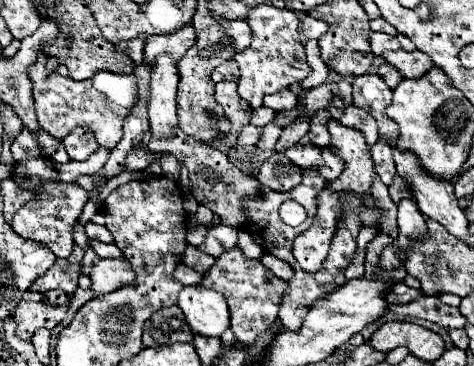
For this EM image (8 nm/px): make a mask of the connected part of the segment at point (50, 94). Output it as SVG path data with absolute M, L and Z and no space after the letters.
M40 53L36 63L28 67L40 129L56 139L64 139L74 127L88 127L94 131L98 145L114 149L122 137L122 121L138 101L136 77L100 71L86 81L74 81L58 73L48 73L46 59L48 57Z

